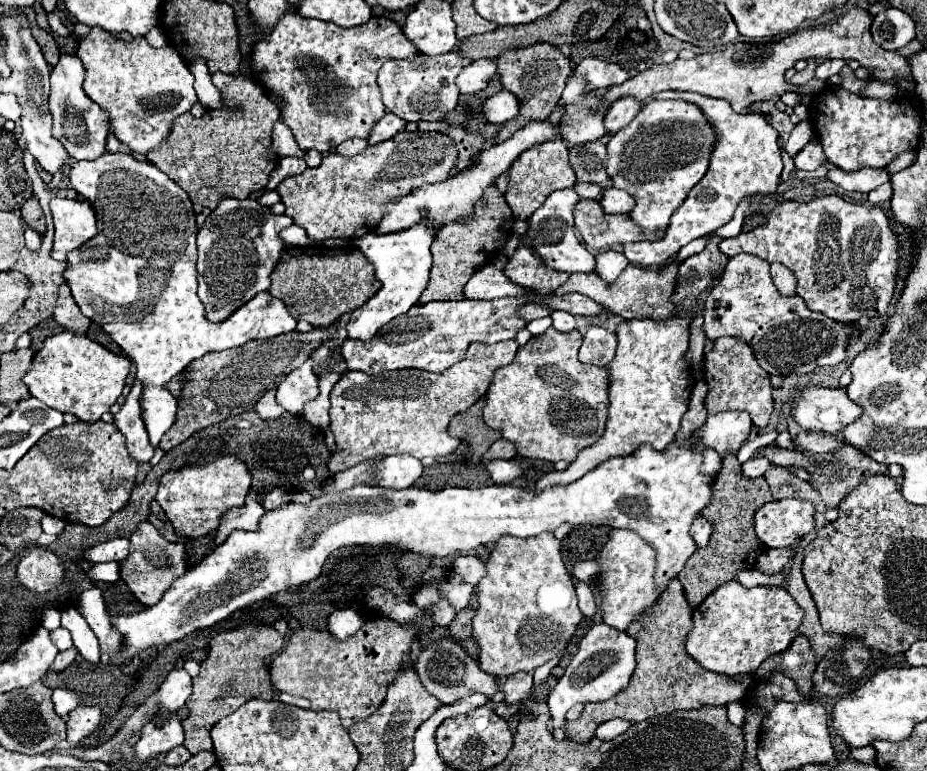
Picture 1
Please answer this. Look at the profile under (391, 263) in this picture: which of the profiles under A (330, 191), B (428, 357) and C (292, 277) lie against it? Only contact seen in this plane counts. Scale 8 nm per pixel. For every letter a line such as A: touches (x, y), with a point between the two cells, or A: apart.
A: touches (361, 236)
B: touches (382, 327)
C: touches (374, 276)

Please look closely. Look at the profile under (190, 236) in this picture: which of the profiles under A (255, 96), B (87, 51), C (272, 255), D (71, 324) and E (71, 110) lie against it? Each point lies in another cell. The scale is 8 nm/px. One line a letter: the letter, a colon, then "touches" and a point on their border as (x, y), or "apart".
A: touches (170, 178)
B: touches (133, 155)
C: touches (200, 297)
D: touches (77, 304)
E: touches (89, 159)

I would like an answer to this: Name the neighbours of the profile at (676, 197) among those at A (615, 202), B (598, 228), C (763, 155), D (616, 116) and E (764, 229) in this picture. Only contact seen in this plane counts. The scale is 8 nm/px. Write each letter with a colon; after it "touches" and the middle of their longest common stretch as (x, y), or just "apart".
A: touches (628, 194)
B: touches (635, 225)
C: touches (707, 164)
D: touches (627, 124)
E: apart

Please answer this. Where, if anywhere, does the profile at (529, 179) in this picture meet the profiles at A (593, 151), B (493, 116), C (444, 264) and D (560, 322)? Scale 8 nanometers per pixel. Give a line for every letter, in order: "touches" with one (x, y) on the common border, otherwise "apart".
A: touches (570, 165)
B: apart
C: touches (509, 206)
D: apart

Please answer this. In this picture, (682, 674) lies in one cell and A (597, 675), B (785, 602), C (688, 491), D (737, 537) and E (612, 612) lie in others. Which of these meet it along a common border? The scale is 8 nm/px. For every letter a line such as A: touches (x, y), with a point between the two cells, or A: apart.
A: touches (630, 675)
B: touches (699, 662)
C: touches (668, 583)
D: touches (684, 593)
E: touches (643, 610)

